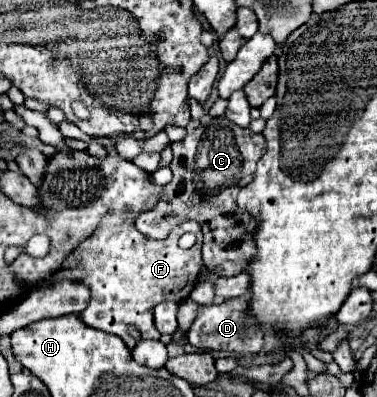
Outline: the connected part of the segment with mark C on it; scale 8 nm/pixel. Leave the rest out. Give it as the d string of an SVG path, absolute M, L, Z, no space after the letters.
M214 117L210 125L188 131L182 141L172 143L174 157L172 157L170 169L172 169L174 177L170 183L164 185L166 197L158 203L158 209L152 209L150 213L144 213L142 217L138 217L138 221L136 221L138 231L144 233L146 237L162 239L162 237L166 237L166 233L170 233L172 225L176 225L178 221L196 219L202 225L202 233L204 233L204 245L202 245L204 265L222 277L242 273L246 269L246 261L250 261L250 257L254 257L254 237L252 237L254 219L236 207L236 195L238 195L238 189L242 189L244 185L248 185L254 179L254 169L256 169L256 163L262 157L264 149L266 149L266 141L260 133L252 133L250 129L238 127L236 123L232 123L226 117Z

